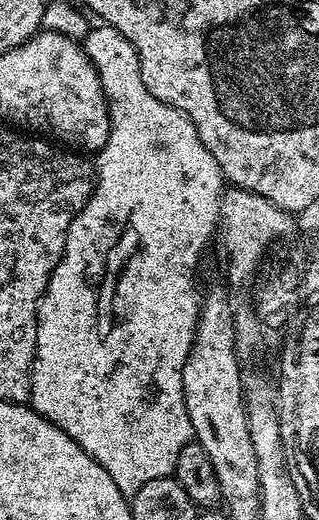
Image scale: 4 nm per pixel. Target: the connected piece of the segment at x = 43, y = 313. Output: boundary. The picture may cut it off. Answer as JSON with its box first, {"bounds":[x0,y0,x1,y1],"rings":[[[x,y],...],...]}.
{"bounds":[29,23,225,495],"rings":[[[99,23],[88,32],[87,36],[82,38],[81,44],[87,50],[87,57],[95,64],[95,69],[99,72],[101,79],[101,87],[103,94],[107,96],[107,110],[109,111],[109,119],[111,120],[111,130],[109,131],[109,139],[105,143],[105,147],[98,150],[97,157],[99,162],[94,162],[93,168],[97,174],[95,178],[95,189],[91,193],[91,198],[85,203],[85,207],[73,219],[73,223],[67,232],[65,239],[65,247],[63,248],[63,257],[57,263],[57,267],[53,271],[53,275],[47,284],[47,290],[43,292],[43,298],[39,300],[39,314],[37,315],[37,343],[35,344],[35,359],[31,367],[31,396],[29,404],[31,408],[37,410],[49,423],[53,423],[61,431],[65,431],[65,435],[69,435],[69,439],[74,441],[91,456],[94,461],[101,467],[105,467],[105,471],[109,471],[109,475],[113,479],[113,483],[117,483],[117,487],[124,495],[130,495],[141,491],[141,487],[145,487],[145,483],[150,483],[153,479],[161,479],[162,477],[170,477],[174,474],[175,464],[177,463],[177,455],[181,455],[181,447],[185,447],[193,439],[191,432],[191,424],[189,423],[189,415],[187,408],[183,402],[183,375],[182,371],[185,367],[185,359],[191,350],[191,344],[195,342],[195,328],[199,322],[199,306],[201,304],[201,289],[195,286],[195,268],[199,265],[199,256],[207,249],[211,237],[216,236],[217,226],[219,223],[219,199],[225,191],[225,178],[223,172],[219,170],[217,159],[213,159],[213,155],[209,155],[209,151],[205,147],[205,143],[201,143],[201,139],[197,135],[197,131],[193,127],[191,120],[183,114],[179,109],[175,109],[171,105],[166,105],[161,99],[157,99],[153,95],[149,95],[149,91],[145,87],[145,83],[141,79],[141,71],[139,70],[139,56],[135,50],[134,43],[125,35],[121,35],[121,31],[117,31],[106,23]]]}

